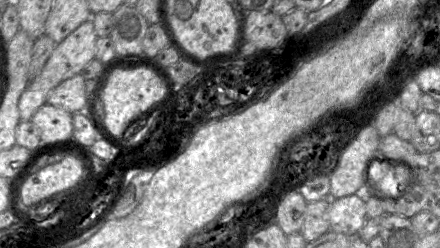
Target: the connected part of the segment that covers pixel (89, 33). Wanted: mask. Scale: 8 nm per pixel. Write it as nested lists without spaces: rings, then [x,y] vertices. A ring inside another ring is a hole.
[[[86,20],[73,32],[57,43],[41,72],[30,80],[18,101],[20,121],[30,121],[34,113],[46,103],[49,93],[62,81],[79,74],[81,70],[96,58],[97,35],[92,20]]]

